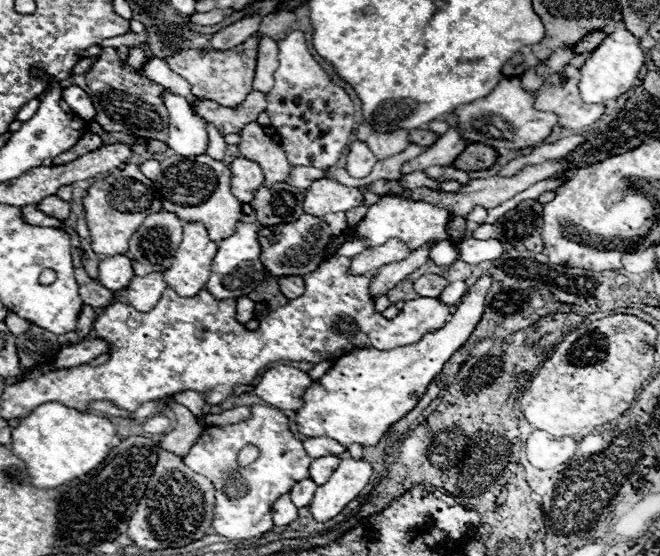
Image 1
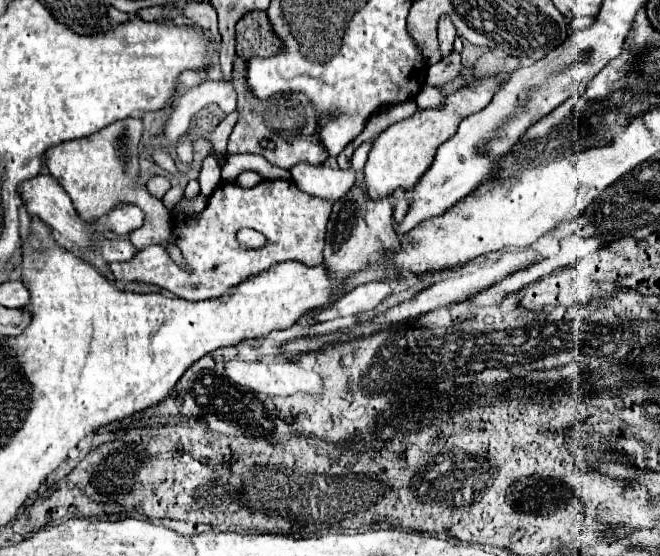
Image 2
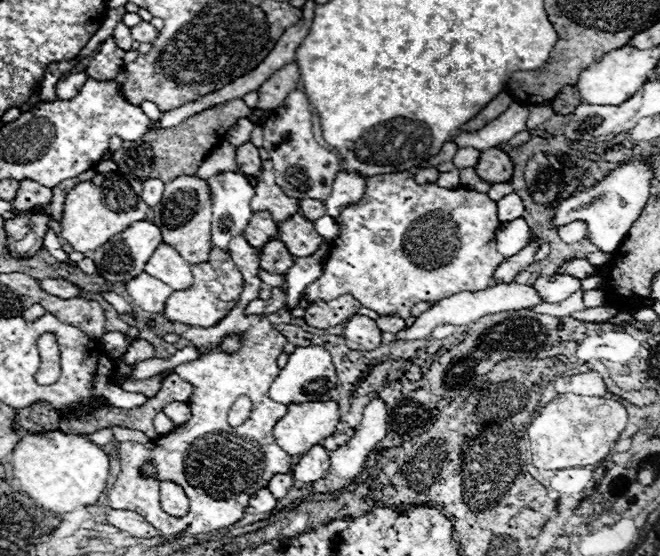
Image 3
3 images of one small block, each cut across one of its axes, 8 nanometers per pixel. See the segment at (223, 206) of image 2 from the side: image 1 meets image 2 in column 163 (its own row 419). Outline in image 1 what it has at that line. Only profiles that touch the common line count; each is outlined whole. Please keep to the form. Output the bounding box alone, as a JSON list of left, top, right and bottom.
[184,406,312,540]

